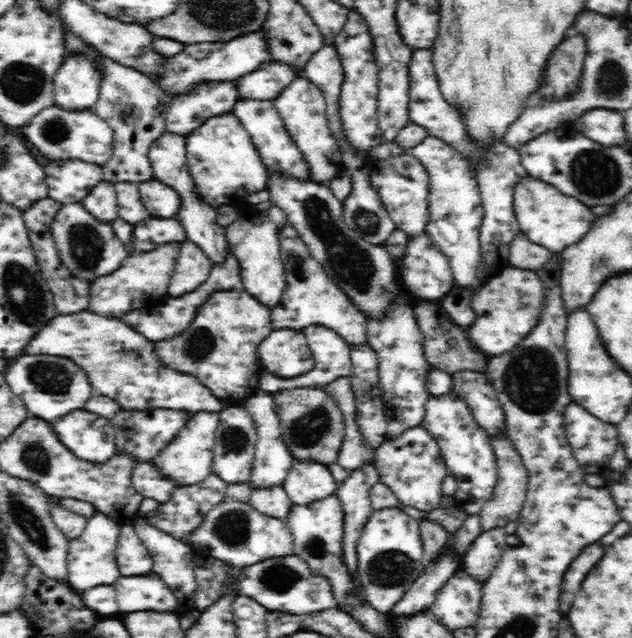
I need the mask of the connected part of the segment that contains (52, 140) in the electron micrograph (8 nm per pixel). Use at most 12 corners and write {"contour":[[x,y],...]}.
{"contour":[[53,104],[22,135],[48,159],[102,166],[114,132],[95,111]]}

